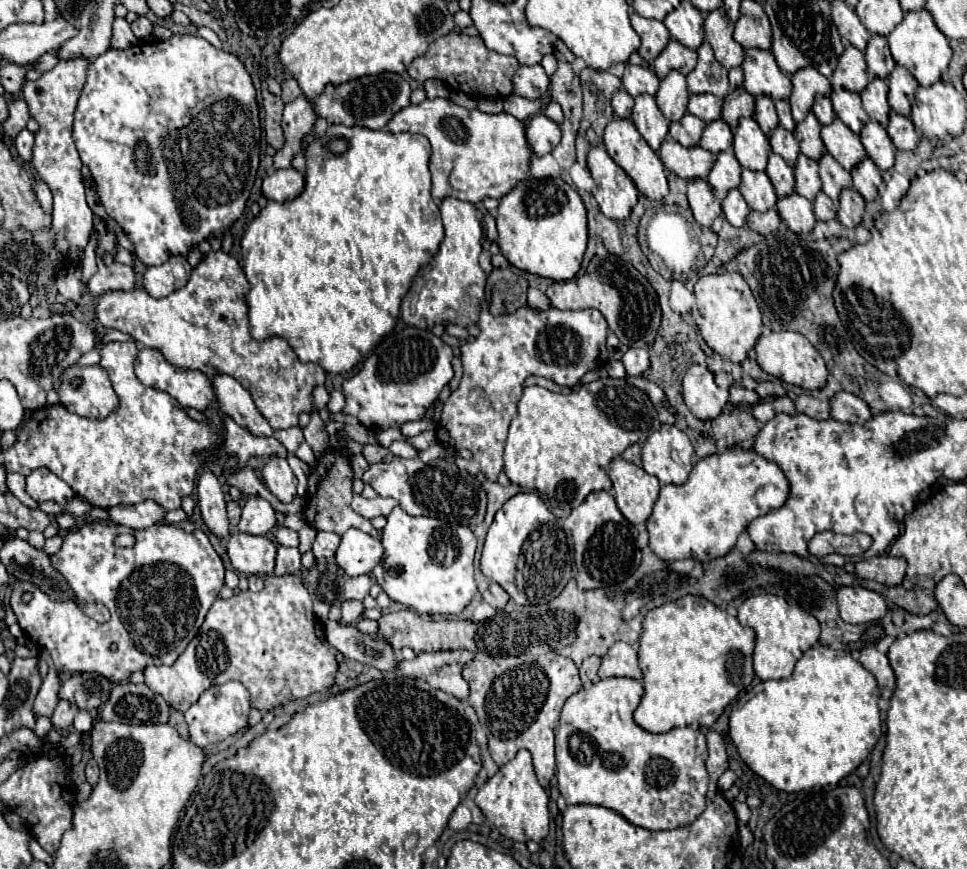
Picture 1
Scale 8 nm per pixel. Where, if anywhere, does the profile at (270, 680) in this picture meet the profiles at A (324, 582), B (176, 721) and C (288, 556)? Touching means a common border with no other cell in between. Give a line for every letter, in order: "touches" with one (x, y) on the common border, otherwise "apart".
A: touches (310, 596)
B: touches (177, 710)
C: touches (286, 574)

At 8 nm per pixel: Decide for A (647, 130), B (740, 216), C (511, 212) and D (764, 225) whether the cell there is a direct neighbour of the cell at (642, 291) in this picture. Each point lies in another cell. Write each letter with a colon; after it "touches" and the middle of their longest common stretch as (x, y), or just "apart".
A: apart
B: apart
C: touches (565, 280)
D: apart

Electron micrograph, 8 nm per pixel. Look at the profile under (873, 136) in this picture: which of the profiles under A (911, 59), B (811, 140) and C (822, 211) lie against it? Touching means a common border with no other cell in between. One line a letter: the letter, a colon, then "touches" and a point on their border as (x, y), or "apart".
A: apart
B: apart
C: apart

